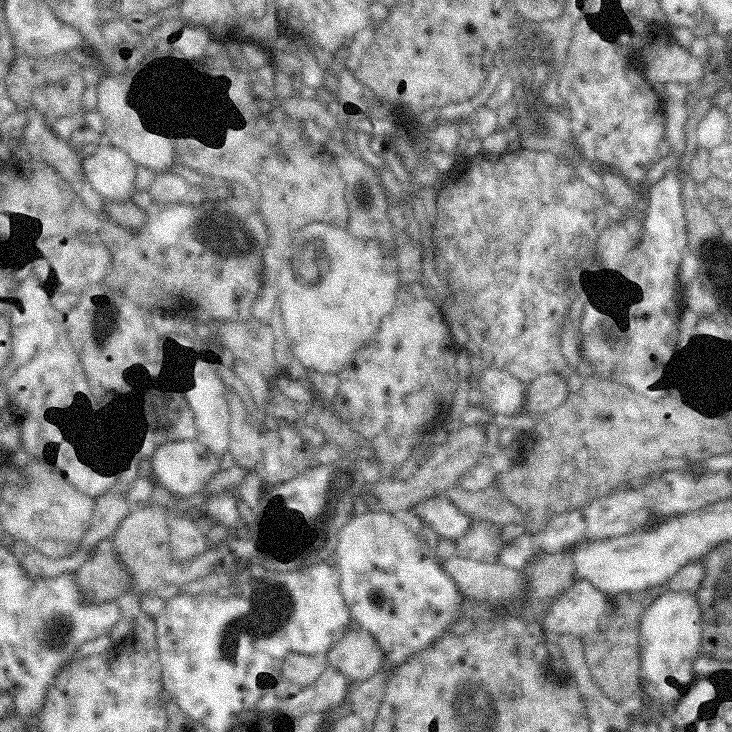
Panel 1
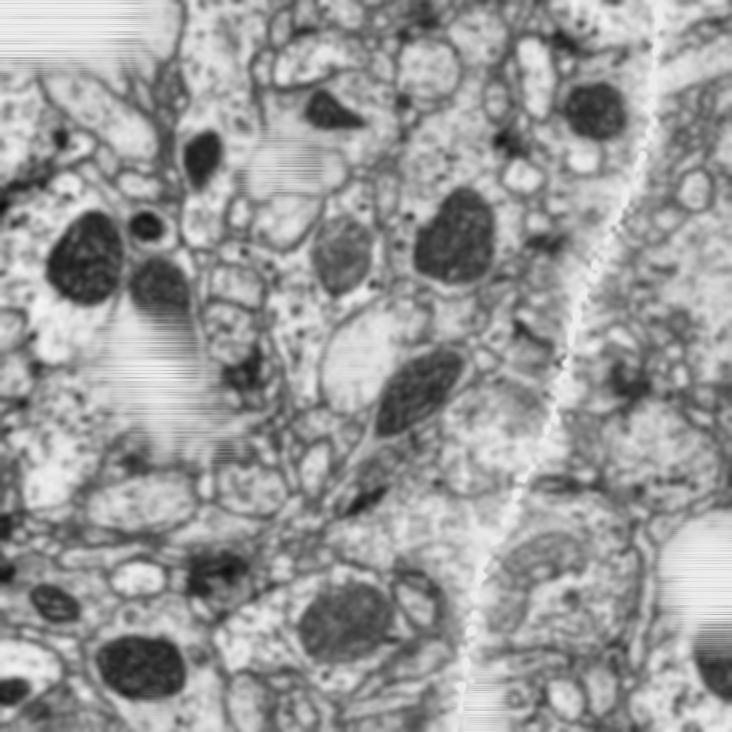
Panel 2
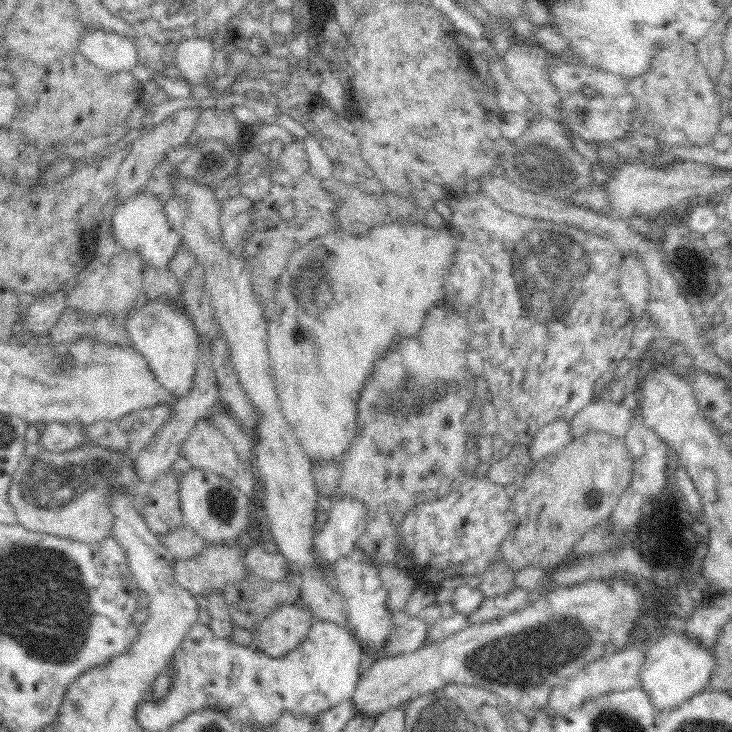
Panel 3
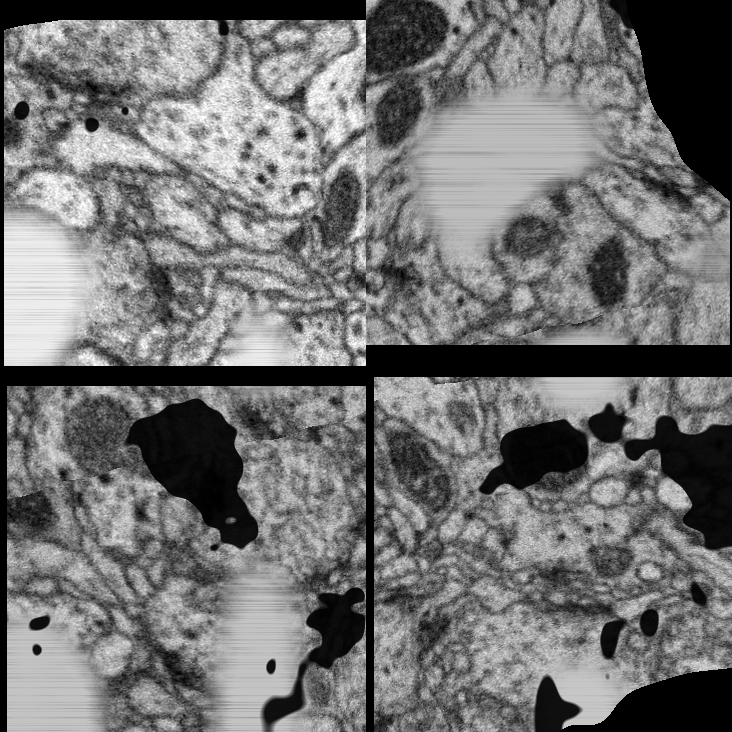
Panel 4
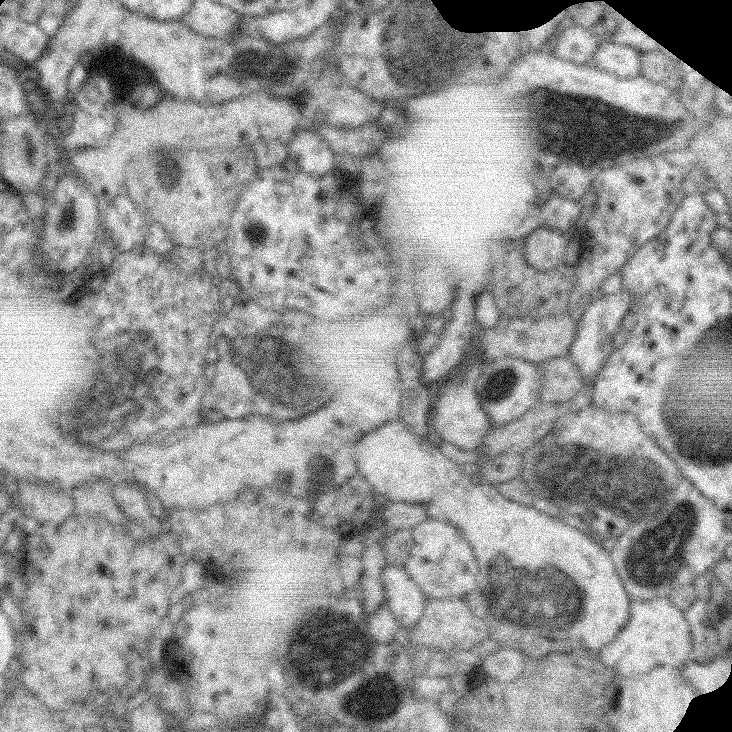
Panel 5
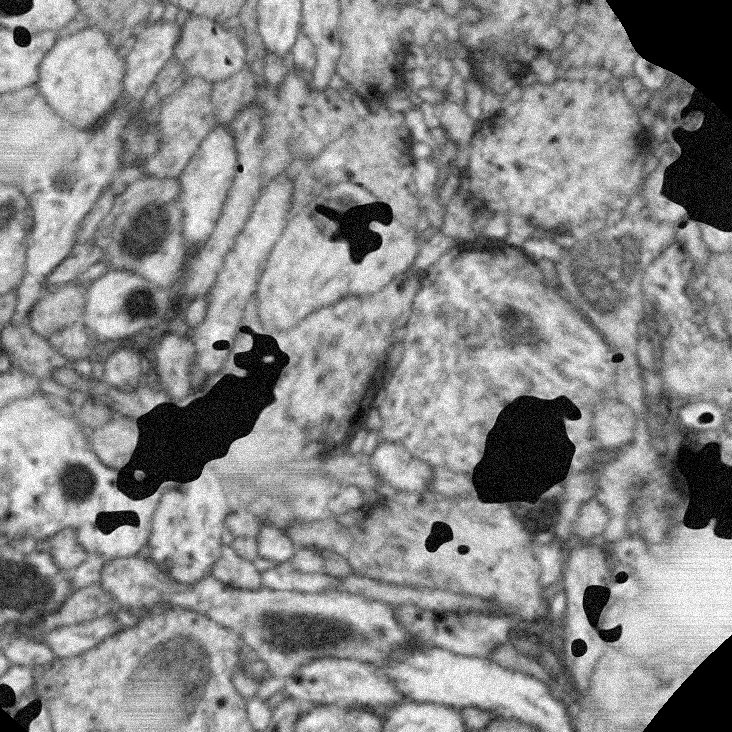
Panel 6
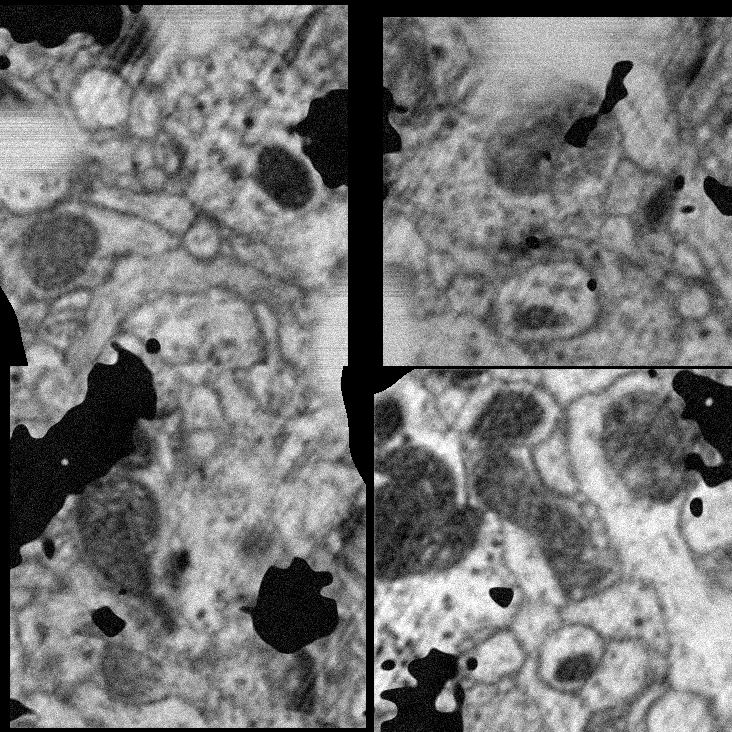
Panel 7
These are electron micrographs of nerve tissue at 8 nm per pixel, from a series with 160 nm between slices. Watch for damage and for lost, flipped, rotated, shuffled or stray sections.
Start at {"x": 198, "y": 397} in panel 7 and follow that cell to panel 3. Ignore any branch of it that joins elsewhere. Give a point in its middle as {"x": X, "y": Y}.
{"x": 196, "y": 58}

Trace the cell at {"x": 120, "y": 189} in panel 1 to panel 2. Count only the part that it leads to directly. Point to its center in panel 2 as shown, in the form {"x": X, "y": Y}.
{"x": 539, "y": 78}

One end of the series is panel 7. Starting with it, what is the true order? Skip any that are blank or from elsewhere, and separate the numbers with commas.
7, 5, 3, 6, 1, 4, 2

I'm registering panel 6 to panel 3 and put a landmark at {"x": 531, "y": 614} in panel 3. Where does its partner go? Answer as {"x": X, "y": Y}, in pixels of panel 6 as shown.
{"x": 343, "y": 604}

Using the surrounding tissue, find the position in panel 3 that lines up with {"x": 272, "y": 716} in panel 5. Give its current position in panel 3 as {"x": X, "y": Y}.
{"x": 239, "y": 99}

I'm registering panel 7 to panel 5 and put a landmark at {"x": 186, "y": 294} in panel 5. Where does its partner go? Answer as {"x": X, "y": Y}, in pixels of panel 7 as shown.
{"x": 429, "y": 183}

